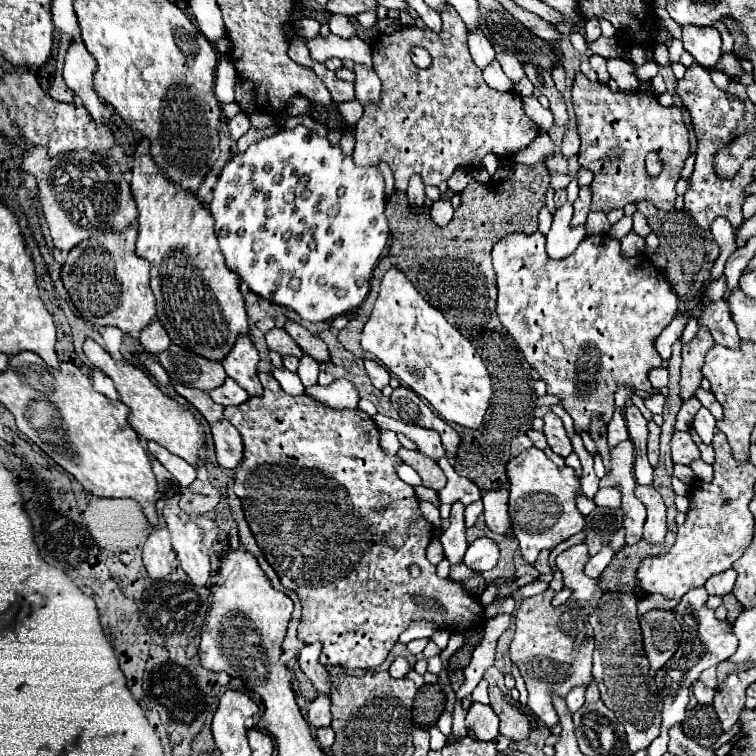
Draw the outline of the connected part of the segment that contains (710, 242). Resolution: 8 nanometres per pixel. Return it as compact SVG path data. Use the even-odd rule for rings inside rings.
M644 200L636 204L638 212L642 212L652 228L652 232L658 236L660 240L660 254L664 254L668 258L668 282L672 286L672 290L676 292L676 296L692 296L692 294L700 294L702 288L706 286L704 282L710 282L708 274L712 272L712 266L716 262L716 254L720 254L720 248L716 246L710 230L700 230L698 226L694 226L692 218L686 216L686 212L682 210L658 210L656 206L652 206L652 202Z

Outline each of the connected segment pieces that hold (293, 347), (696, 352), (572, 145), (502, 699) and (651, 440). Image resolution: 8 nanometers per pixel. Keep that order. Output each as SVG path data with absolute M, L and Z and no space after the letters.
M272 328L266 334L266 344L270 350L276 350L280 356L292 354L296 358L302 358L302 350L298 348L298 344L294 344L294 340L288 336L288 332L284 328Z
M698 326L696 336L684 344L682 348L682 380L680 380L680 396L682 400L688 400L694 396L694 392L700 388L702 378L702 364L706 352L714 346L710 330L704 330L704 326Z
M576 128L566 130L564 140L562 140L562 156L564 156L564 158L576 156L576 154L578 154L578 148L580 148L580 136L578 136Z
M490 686L488 690L490 690L490 706L500 718L500 734L514 742L526 738L530 734L528 716L524 716L516 706L512 706L508 696L498 686Z
M654 420L648 422L648 460L652 466L658 464L658 446L660 446L660 426Z

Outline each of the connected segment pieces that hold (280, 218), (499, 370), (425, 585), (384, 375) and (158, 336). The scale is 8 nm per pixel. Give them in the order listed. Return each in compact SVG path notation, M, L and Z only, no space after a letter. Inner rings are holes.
M296 126L294 130L282 128L278 134L274 134L270 138L262 138L256 144L252 144L244 154L236 154L224 166L224 170L220 174L220 180L214 188L214 200L210 204L210 212L214 216L214 232L218 236L220 250L226 258L226 266L230 270L234 270L240 276L240 280L244 280L256 296L270 300L272 304L286 306L286 308L298 312L304 320L326 322L326 320L332 320L340 314L346 314L352 308L358 308L368 296L372 270L378 264L382 250L388 242L388 220L384 216L384 204L386 204L384 178L382 178L378 166L360 168L354 164L352 156L342 154L340 146L332 146L328 142L328 138L320 138L318 134L314 134L312 130L308 130L304 126Z
M504 326L482 328L482 336L472 338L470 342L474 344L474 348L480 352L480 356L488 366L494 384L494 396L482 428L468 430L468 428L452 426L460 436L454 468L460 476L472 480L480 490L496 490L508 482L506 462L510 460L510 440L514 436L526 434L532 428L534 408L536 408L534 380L530 378L532 368L528 362L524 362L522 352L516 348Z
M258 372L260 382L264 386L264 394L262 396L254 396L248 402L240 404L240 406L228 406L224 408L224 418L240 432L242 442L244 442L244 458L236 468L234 474L234 494L240 498L242 508L244 508L244 518L256 538L256 544L260 546L260 550L264 552L268 564L274 568L274 572L280 578L280 584L284 588L290 588L298 594L300 602L302 602L302 620L298 626L298 638L306 644L312 642L322 642L322 654L320 654L320 662L324 666L342 666L342 668L374 668L378 664L382 664L386 660L386 656L390 654L392 646L398 642L398 636L412 624L418 620L428 620L428 622L458 622L462 628L466 626L474 626L480 624L482 618L482 604L478 598L470 596L460 584L452 582L450 578L440 580L436 576L436 568L426 560L426 546L430 544L430 536L432 536L432 524L428 520L424 520L424 516L420 514L418 508L418 498L412 486L404 484L398 474L396 474L396 466L402 464L402 460L398 456L388 456L382 448L380 448L380 430L376 426L376 422L362 410L332 410L326 406L320 406L314 398L308 398L306 394L300 396L290 396L286 394L280 384L276 382L276 378L272 374L266 372ZM410 564L416 564L420 568L420 576L412 578L410 576Z
M366 358L364 364L366 364L366 372L368 372L372 384L374 384L378 390L384 388L384 386L390 382L390 374L388 374L388 370L386 370L384 366L380 366L378 362L374 362L374 360L370 360L370 358Z
M152 320L152 324L148 324L142 332L140 332L140 344L142 348L156 356L160 352L164 352L168 346L170 346L170 338L166 334L166 330L160 326L158 320Z

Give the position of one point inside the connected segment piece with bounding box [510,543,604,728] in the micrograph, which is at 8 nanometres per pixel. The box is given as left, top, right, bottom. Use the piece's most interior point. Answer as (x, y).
(552, 647)

